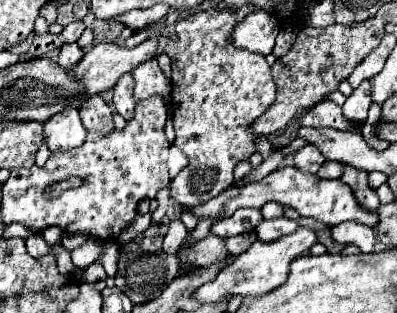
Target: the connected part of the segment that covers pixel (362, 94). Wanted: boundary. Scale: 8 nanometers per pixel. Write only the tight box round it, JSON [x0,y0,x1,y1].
[343,81,371,125]

